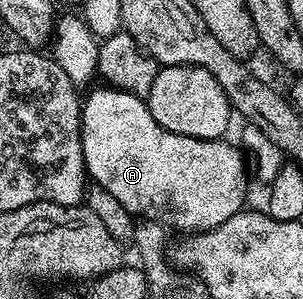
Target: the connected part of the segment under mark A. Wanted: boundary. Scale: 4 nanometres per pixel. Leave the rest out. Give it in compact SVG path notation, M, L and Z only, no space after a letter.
M114 86L100 87L82 99L79 124L83 134L83 163L92 183L105 188L136 219L158 222L164 228L172 226L175 230L184 230L182 233L187 236L217 228L225 224L229 216L244 209L249 170L243 167L245 154L238 145L230 146L227 140L190 138L169 132L153 120L144 99Z

